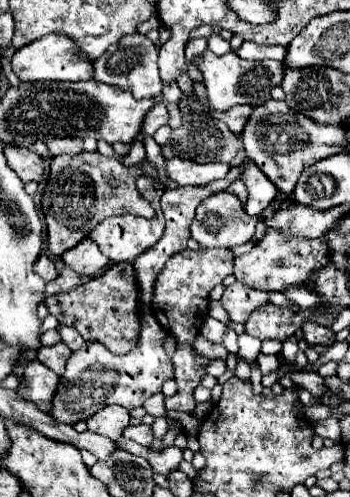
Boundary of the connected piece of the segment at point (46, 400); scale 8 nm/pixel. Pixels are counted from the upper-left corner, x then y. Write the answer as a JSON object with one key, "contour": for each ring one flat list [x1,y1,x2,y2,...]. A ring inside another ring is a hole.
{"contour":[[32,361,26,365,26,389,18,389,18,395,30,397,30,401,34,401,42,411,50,413,58,381,60,377,54,371,46,369,40,361]]}

